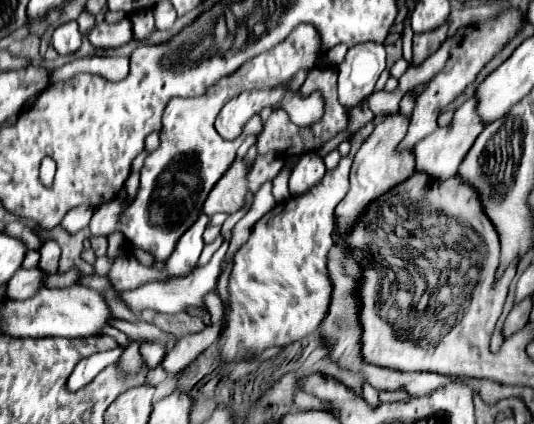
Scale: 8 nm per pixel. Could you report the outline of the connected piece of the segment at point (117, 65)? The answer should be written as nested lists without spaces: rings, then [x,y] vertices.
[[[90,55],[90,57],[78,57],[58,69],[52,71],[52,83],[58,81],[70,81],[78,73],[96,73],[102,75],[108,81],[120,81],[129,72],[128,57],[100,57],[100,55]]]

